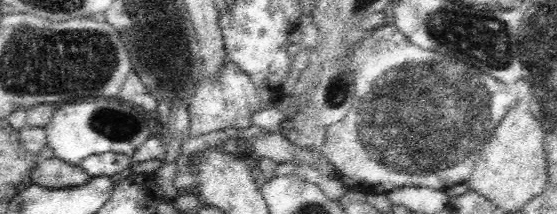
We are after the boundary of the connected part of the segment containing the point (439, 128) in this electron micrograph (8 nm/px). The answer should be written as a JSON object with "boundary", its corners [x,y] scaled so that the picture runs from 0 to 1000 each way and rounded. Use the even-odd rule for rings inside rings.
{"boundary":[[[700,93],[691,98],[682,126],[664,140],[632,224],[627,322],[630,322],[630,346],[634,350],[641,449],[637,449],[627,523],[609,570],[585,593],[587,640],[583,664],[571,692],[575,715],[601,776],[603,799],[609,808],[607,841],[627,888],[637,879],[657,897],[657,907],[666,907],[666,897],[697,907],[702,888],[724,869],[804,883],[817,860],[838,850],[864,696],[882,650],[889,598],[896,589],[910,519],[928,477],[928,458],[910,421],[907,388],[885,364],[873,336],[871,346],[867,336],[846,336],[846,318],[835,308],[824,280],[817,290],[806,262],[795,262],[788,243],[745,215],[724,154],[713,140],[709,112]]]}

